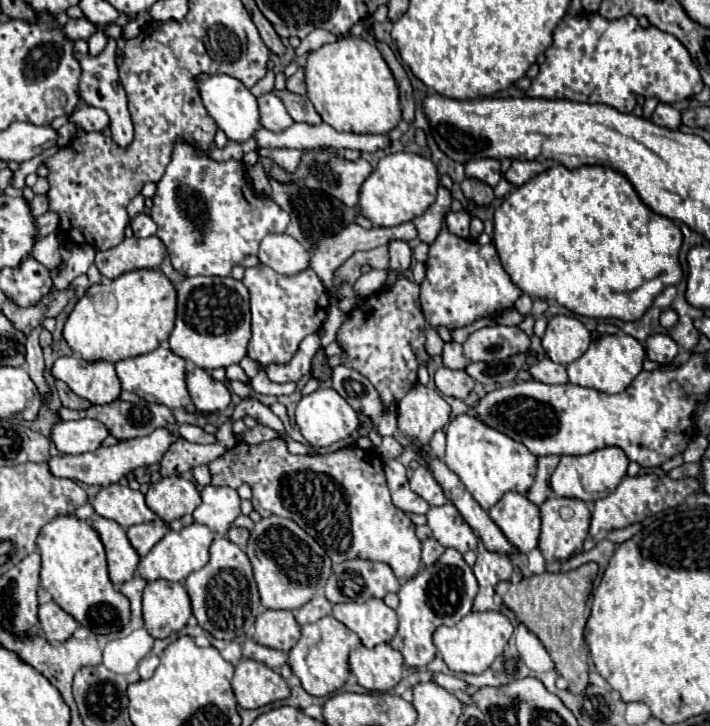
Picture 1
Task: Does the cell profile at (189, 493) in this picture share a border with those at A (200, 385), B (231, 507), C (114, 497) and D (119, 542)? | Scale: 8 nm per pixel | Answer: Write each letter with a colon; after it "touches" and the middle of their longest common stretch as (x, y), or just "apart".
A: apart
B: touches (200, 502)
C: touches (149, 507)
D: apart

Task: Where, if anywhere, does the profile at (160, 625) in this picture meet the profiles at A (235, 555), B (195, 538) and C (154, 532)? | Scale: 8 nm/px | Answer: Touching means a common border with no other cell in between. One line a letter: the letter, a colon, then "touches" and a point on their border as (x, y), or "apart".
A: touches (189, 598)
B: touches (166, 580)
C: apart

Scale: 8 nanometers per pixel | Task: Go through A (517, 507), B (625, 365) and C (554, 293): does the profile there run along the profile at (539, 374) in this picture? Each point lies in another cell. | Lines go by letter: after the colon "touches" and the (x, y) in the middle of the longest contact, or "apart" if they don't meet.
A: apart
B: touches (567, 373)
C: apart

